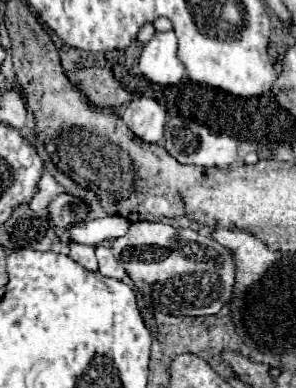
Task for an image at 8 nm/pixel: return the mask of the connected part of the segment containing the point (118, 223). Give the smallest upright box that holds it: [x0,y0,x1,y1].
[68,215,130,245]

